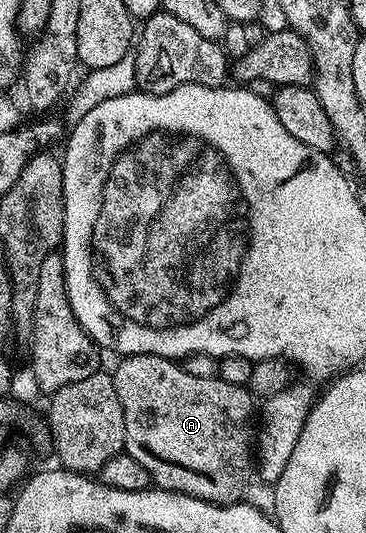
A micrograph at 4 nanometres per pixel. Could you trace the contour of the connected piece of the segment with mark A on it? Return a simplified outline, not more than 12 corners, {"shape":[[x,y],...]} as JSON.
{"shape":[[130,353],[125,448],[158,489],[245,496],[255,398]]}

